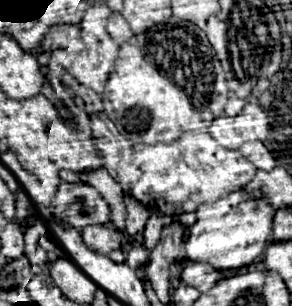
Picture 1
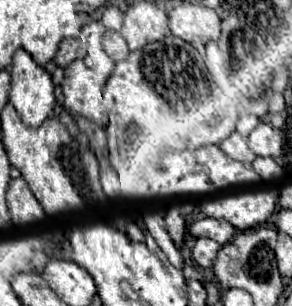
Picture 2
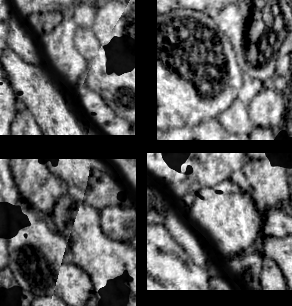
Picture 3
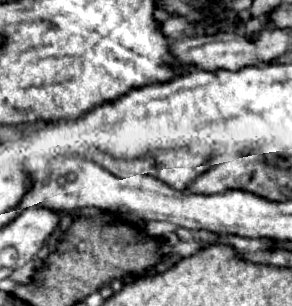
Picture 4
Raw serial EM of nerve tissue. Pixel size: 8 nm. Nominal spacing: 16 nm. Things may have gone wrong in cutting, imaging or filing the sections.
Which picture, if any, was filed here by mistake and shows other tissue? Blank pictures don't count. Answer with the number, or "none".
4

